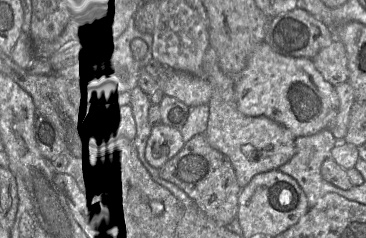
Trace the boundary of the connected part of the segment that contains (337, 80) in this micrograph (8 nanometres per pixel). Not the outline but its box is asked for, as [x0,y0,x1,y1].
[313,39,349,87]

